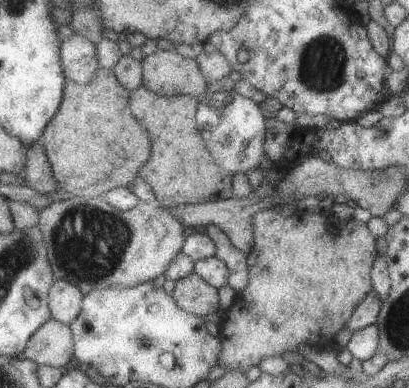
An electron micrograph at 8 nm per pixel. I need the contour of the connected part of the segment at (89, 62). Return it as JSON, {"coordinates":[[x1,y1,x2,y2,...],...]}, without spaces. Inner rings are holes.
{"coordinates":[[81,35,63,39,60,53,66,80,85,84,98,68,95,45]]}

